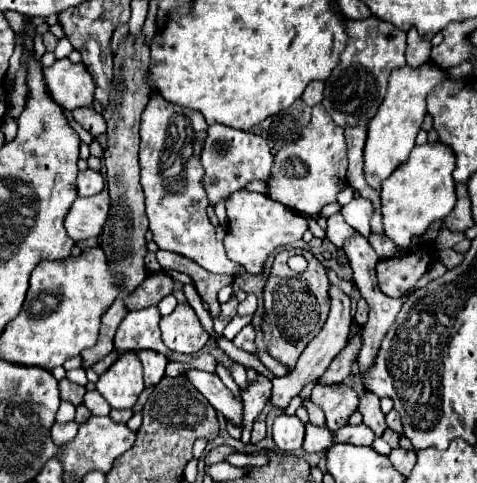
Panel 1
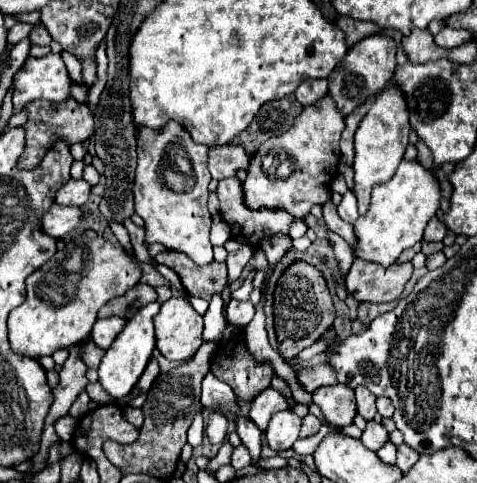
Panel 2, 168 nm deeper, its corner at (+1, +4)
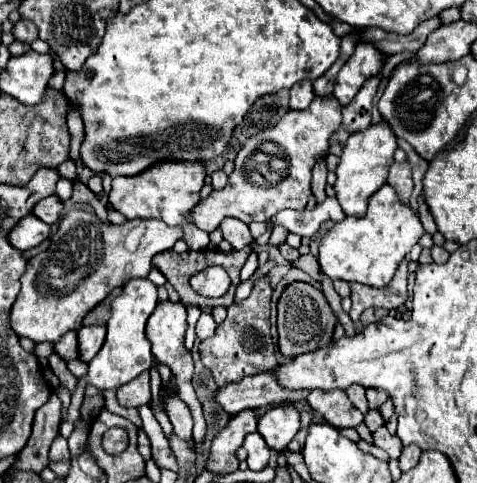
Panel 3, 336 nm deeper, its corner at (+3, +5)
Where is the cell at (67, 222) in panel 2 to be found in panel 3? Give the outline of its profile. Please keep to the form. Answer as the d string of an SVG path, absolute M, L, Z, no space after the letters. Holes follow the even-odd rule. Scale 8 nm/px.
M28 215L28 217L20 219L20 223L16 223L16 227L12 227L12 231L8 233L8 241L12 243L12 247L16 247L20 251L28 251L28 249L40 245L48 237L48 233L50 233L50 225L42 223L34 215Z

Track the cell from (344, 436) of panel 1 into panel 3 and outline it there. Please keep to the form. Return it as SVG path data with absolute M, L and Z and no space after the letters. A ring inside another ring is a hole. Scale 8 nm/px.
M384 425L374 433L374 445L380 447L380 449L384 449L384 451L388 451L388 455L390 455L392 459L398 459L400 453L402 453L402 447L404 447L404 445L400 443L400 439L398 439L396 435L390 435Z

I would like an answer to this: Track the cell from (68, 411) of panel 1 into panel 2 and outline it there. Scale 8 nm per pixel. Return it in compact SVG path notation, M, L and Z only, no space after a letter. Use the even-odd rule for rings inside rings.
M62 416L62 418L58 418L56 422L54 422L54 428L56 428L56 434L62 438L62 440L66 440L66 442L70 442L72 440L72 434L74 434L74 428L76 428L76 424L78 424L78 420L74 420L72 416Z

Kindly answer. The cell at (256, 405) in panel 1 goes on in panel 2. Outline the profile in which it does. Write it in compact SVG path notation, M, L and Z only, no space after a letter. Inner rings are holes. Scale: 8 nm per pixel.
M242 332L230 342L218 346L210 372L234 388L240 400L252 402L266 386L270 386L274 370L268 364L258 364L248 352Z

